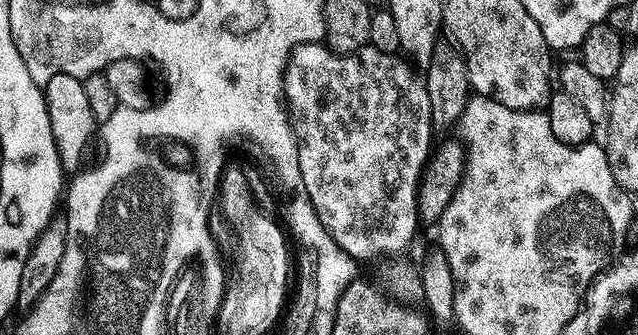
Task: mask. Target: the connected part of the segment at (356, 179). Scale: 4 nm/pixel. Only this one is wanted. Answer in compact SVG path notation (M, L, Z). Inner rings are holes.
M303 42L294 47L287 58L285 70L282 73L282 94L284 105L294 129L294 138L298 141L298 159L300 160L300 176L304 176L304 188L308 188L308 200L312 200L312 208L316 208L316 216L320 216L320 224L330 230L332 240L344 252L348 252L355 260L372 258L376 254L398 252L405 248L414 238L414 233L420 229L417 219L416 194L418 192L418 177L432 152L430 142L430 101L426 91L426 83L421 77L414 75L415 67L405 57L398 54L380 52L369 44L357 50L354 54L336 54L329 46L317 42Z

